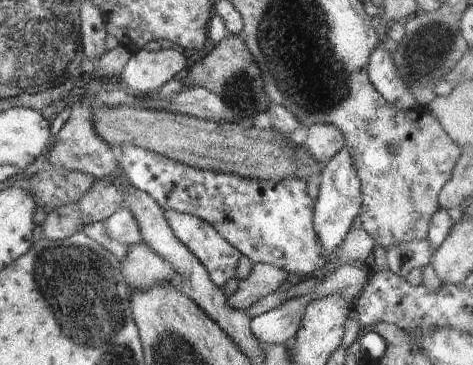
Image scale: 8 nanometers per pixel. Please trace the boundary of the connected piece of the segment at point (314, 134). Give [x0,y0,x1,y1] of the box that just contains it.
[303,124,346,164]

